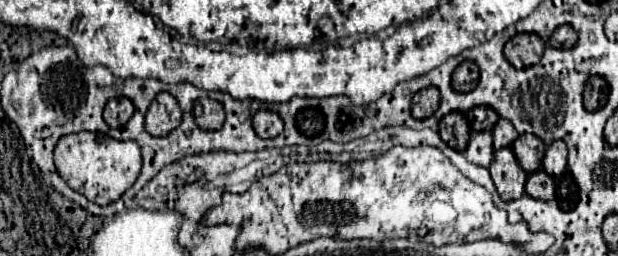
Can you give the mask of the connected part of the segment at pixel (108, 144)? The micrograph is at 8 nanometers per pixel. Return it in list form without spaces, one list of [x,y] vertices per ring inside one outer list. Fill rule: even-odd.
[[[75,132],[61,136],[53,150],[57,174],[75,190],[87,196],[87,200],[107,206],[121,198],[121,194],[133,186],[141,172],[141,148],[137,142],[115,140],[97,132]]]

